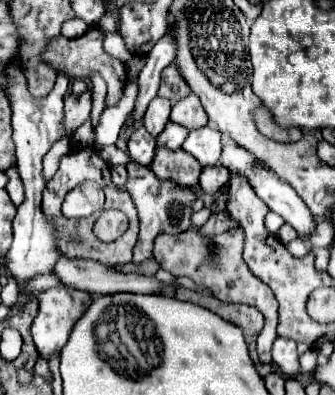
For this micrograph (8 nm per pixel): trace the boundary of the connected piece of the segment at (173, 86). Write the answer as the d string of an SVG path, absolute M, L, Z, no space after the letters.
M175 64L167 66L163 72L161 72L161 86L159 86L159 96L161 98L167 98L171 102L177 102L185 96L189 96L191 90L187 90L183 78L179 78L179 72L175 70Z

